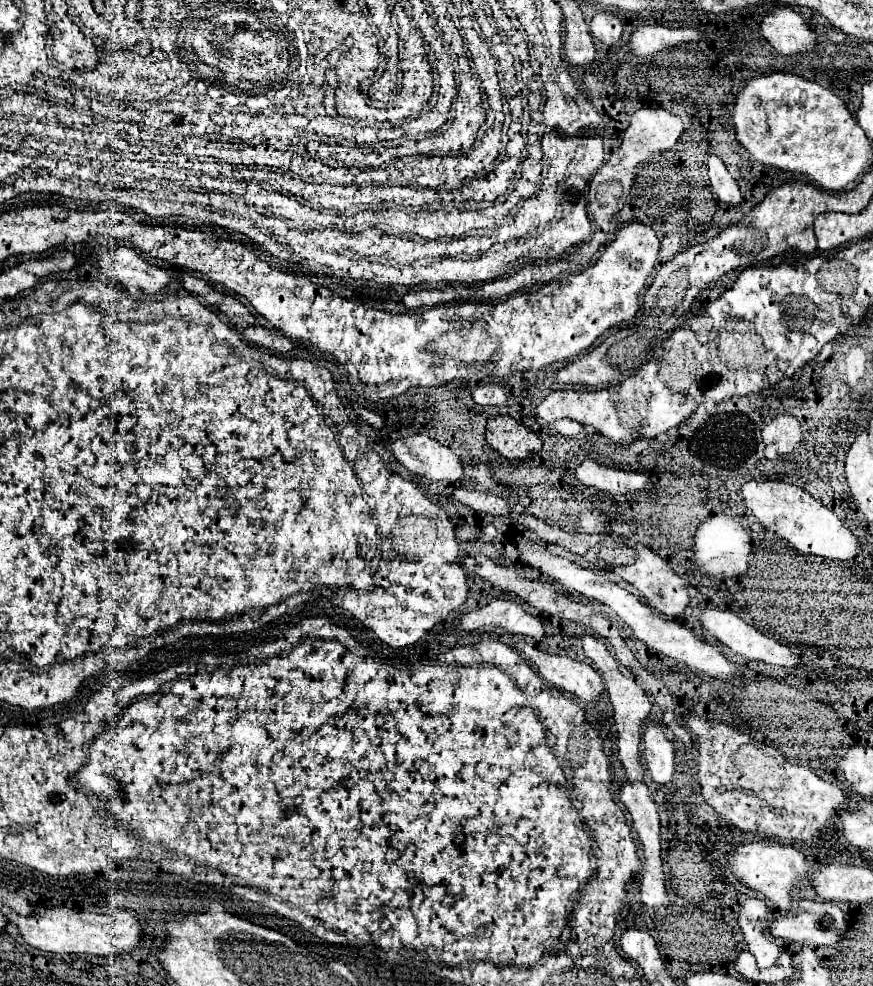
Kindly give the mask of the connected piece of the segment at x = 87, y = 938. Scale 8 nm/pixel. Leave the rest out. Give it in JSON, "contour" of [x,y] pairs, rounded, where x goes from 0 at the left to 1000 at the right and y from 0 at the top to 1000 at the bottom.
{"contour":[[[55,921],[50,927],[39,929],[16,929],[16,937],[21,939],[27,953],[48,963],[64,968],[105,968],[105,970],[137,970],[156,963],[158,957],[167,953],[160,935],[147,925],[128,925],[128,927],[105,927],[105,925],[87,925],[78,921]]]}

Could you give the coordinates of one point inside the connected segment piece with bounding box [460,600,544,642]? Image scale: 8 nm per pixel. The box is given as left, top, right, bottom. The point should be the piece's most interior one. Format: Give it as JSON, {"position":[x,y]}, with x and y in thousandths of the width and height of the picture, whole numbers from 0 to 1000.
{"position":[577,622]}

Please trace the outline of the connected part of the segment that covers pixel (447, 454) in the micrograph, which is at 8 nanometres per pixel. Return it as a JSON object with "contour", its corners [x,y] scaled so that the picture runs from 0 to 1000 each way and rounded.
{"contour":[[[472,440],[467,444],[451,446],[447,456],[470,479],[483,481],[493,487],[522,489],[532,483],[527,465],[488,440]]]}

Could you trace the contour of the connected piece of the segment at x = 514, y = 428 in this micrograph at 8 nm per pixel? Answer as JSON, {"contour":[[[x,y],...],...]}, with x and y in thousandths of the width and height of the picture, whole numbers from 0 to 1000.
{"contour":[[[568,422],[559,426],[557,446],[570,448],[568,458],[577,460],[577,465],[609,465],[614,456],[621,452],[619,440],[598,432],[584,422]]]}

